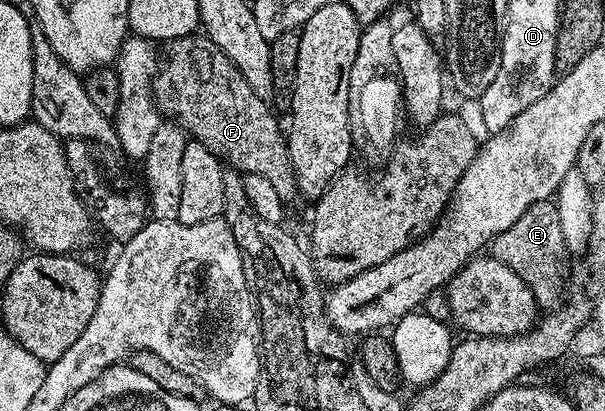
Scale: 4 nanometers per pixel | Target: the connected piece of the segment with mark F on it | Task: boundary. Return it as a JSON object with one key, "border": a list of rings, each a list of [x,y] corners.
{"border":[[[202,34],[181,36],[179,39],[167,41],[163,48],[165,48],[165,50],[162,50],[161,54],[159,55],[159,61],[155,67],[154,80],[152,82],[154,101],[159,109],[159,113],[163,117],[174,121],[179,127],[185,129],[189,137],[192,137],[197,143],[202,143],[208,147],[210,152],[219,159],[222,159],[227,163],[229,163],[229,161],[232,162],[233,164],[231,165],[235,169],[238,169],[243,173],[250,172],[263,175],[264,178],[267,178],[267,180],[272,182],[272,186],[274,186],[276,189],[276,194],[279,194],[284,202],[290,202],[290,199],[292,199],[294,196],[297,197],[297,184],[295,182],[294,170],[291,166],[290,148],[287,135],[284,133],[283,127],[281,130],[280,124],[267,105],[269,103],[265,100],[265,97],[256,94],[256,92],[252,89],[252,86],[248,84],[248,80],[244,78],[242,74],[240,74],[239,68],[234,63],[232,63],[231,59],[228,58],[228,56],[224,54],[224,52],[220,50],[220,48],[216,46],[214,42]]]}

